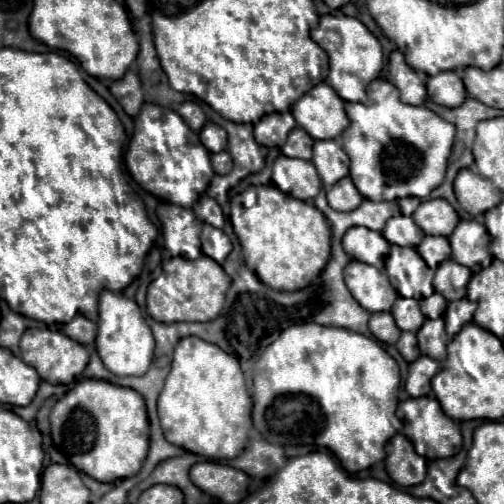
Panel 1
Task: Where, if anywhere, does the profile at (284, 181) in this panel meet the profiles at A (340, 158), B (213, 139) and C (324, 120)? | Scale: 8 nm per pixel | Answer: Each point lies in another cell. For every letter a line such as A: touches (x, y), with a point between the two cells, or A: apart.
A: touches (317, 172)
B: apart
C: apart

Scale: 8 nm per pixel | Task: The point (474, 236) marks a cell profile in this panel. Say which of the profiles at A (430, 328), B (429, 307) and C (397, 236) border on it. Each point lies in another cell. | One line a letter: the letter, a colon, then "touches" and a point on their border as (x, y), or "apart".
A: apart
B: apart
C: apart

